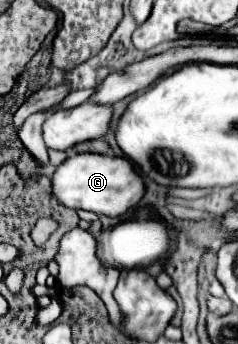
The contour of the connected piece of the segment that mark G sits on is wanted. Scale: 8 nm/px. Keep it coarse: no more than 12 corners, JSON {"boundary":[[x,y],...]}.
{"boundary":[[67,154],[51,194],[121,216],[145,186],[127,158]]}

